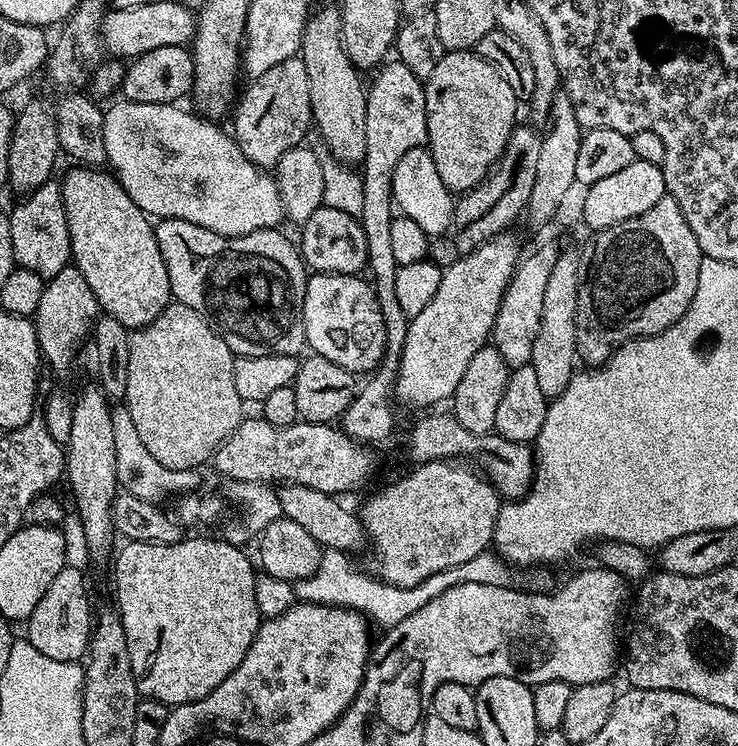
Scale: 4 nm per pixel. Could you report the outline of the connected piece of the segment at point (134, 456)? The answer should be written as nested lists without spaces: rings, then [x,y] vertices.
[[[120,402],[112,409],[112,421],[114,422],[114,462],[116,463],[116,483],[123,491],[134,494],[134,498],[164,502],[167,496],[173,498],[181,494],[192,494],[197,491],[200,484],[200,472],[195,468],[190,470],[170,470],[170,466],[162,466],[146,445],[142,443],[142,437],[138,435],[138,429],[134,426],[134,418],[130,418],[130,410],[127,404]]]

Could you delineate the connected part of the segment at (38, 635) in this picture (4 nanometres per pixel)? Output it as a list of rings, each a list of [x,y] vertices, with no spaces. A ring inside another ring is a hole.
[[[65,566],[58,570],[54,582],[46,586],[46,594],[42,594],[38,606],[34,606],[34,614],[28,616],[26,639],[38,654],[46,654],[46,658],[54,658],[57,662],[80,662],[85,659],[88,643],[92,640],[93,623],[94,607],[88,601],[84,572],[80,568]]]

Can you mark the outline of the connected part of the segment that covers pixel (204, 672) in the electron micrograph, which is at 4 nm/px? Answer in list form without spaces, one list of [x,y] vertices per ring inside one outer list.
[[[192,536],[174,542],[173,544],[151,544],[150,542],[127,541],[120,553],[116,556],[116,604],[115,611],[120,614],[122,630],[126,630],[126,650],[130,650],[130,670],[134,674],[137,693],[141,697],[157,700],[169,706],[194,702],[198,698],[206,698],[210,690],[222,686],[222,682],[246,658],[246,650],[250,650],[250,642],[254,642],[256,631],[262,623],[262,617],[258,610],[258,602],[254,599],[254,582],[258,572],[248,561],[248,556],[243,547],[230,545],[223,538],[207,540],[204,536]]]

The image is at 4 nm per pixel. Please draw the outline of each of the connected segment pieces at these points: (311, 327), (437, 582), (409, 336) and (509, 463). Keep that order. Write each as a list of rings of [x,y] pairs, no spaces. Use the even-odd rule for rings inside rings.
[[[312,274],[308,277],[304,295],[304,339],[313,353],[353,374],[371,373],[380,367],[384,356],[384,327],[382,310],[378,306],[376,290],[367,279],[359,275],[337,276],[335,274]]]
[[[333,548],[323,549],[319,568],[310,577],[293,583],[296,598],[303,603],[353,608],[356,612],[363,612],[375,625],[378,623],[382,628],[389,628],[398,625],[410,614],[414,614],[415,610],[426,606],[426,603],[432,601],[438,594],[445,593],[451,586],[462,585],[464,582],[477,582],[509,588],[515,583],[515,569],[492,550],[483,551],[477,557],[462,562],[461,566],[439,571],[426,581],[420,582],[418,586],[404,588],[395,587],[380,580],[379,577],[360,572],[349,560],[351,559],[345,552]]]
[[[512,234],[495,236],[445,267],[438,282],[438,294],[430,298],[422,314],[409,319],[394,385],[399,403],[401,400],[412,408],[428,410],[439,400],[451,401],[458,382],[462,382],[462,374],[466,374],[466,366],[489,343],[498,306],[522,256],[519,242],[508,235]]]
[[[432,414],[421,415],[424,417],[413,426],[412,433],[408,436],[408,456],[412,459],[412,462],[416,464],[425,464],[431,460],[471,462],[495,486],[497,492],[500,493],[505,501],[519,500],[521,496],[527,494],[529,488],[532,486],[532,478],[536,474],[537,466],[533,449],[529,445],[510,442],[506,438],[495,434],[487,436],[470,434],[470,430],[466,430],[466,426],[462,426],[462,422],[458,422],[455,416],[451,414],[445,414],[445,416],[428,415]]]

